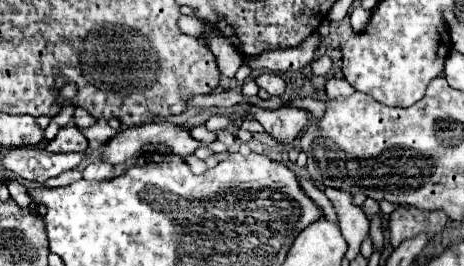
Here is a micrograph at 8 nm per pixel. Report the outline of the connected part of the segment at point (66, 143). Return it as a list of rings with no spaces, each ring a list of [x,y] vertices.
[[[73,124],[61,128],[57,132],[57,136],[45,144],[47,152],[85,152],[89,146],[87,138],[83,136],[83,132],[79,128],[75,128]]]

